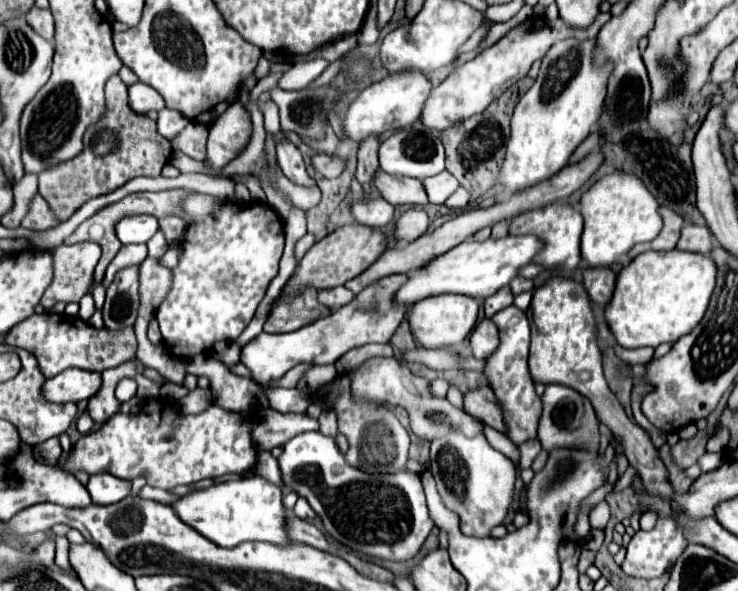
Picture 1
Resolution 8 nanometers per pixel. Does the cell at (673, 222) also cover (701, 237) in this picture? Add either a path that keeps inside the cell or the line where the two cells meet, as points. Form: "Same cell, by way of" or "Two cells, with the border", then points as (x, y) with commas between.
Two cells, with the border (676, 248), (676, 243), (680, 238), (682, 227), (686, 223)

